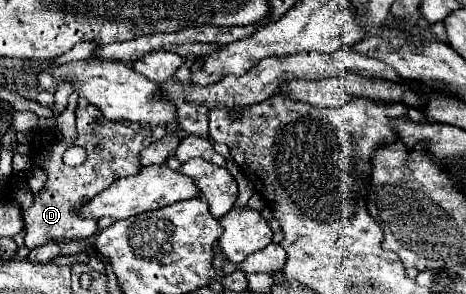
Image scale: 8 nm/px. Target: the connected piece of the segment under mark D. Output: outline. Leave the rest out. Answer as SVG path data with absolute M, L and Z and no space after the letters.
M85 98L79 100L79 113L76 118L76 127L79 130L79 146L83 146L87 150L87 160L77 166L71 168L63 162L63 152L67 150L67 142L59 136L47 138L39 136L37 142L37 150L39 156L43 158L41 170L47 174L47 182L41 188L41 192L35 194L33 204L29 208L21 210L21 218L25 224L25 246L29 250L53 242L53 240L87 240L89 236L93 236L97 232L97 222L95 220L81 220L75 216L75 210L85 204L87 200L91 200L95 194L103 192L105 188L109 188L113 184L113 180L121 178L121 176L131 176L139 172L139 152L149 146L153 140L159 140L167 134L165 126L157 126L151 130L149 136L137 134L133 138L125 138L125 136L117 136L113 134L111 126L113 122L103 118L103 114L99 114L99 108L91 106Z

